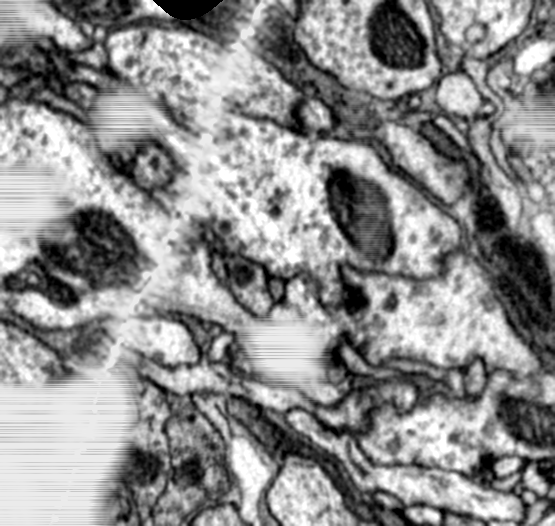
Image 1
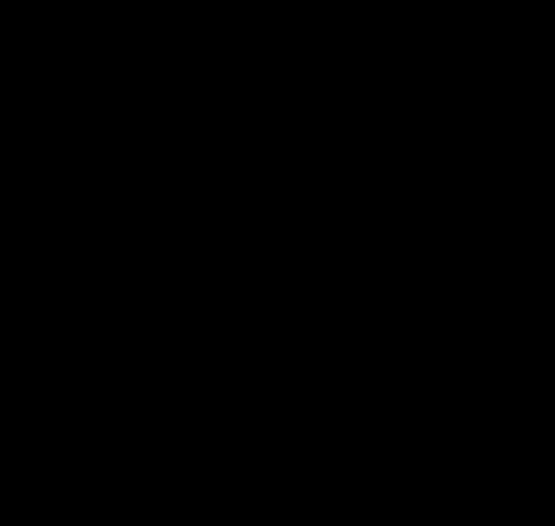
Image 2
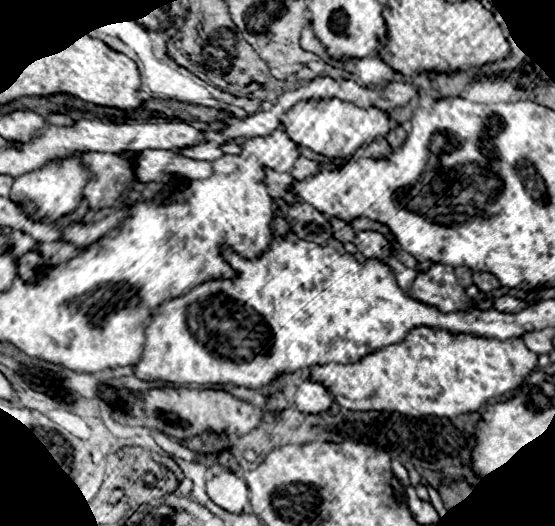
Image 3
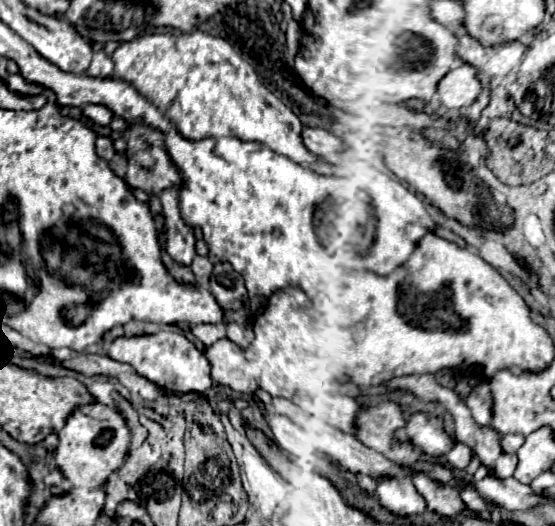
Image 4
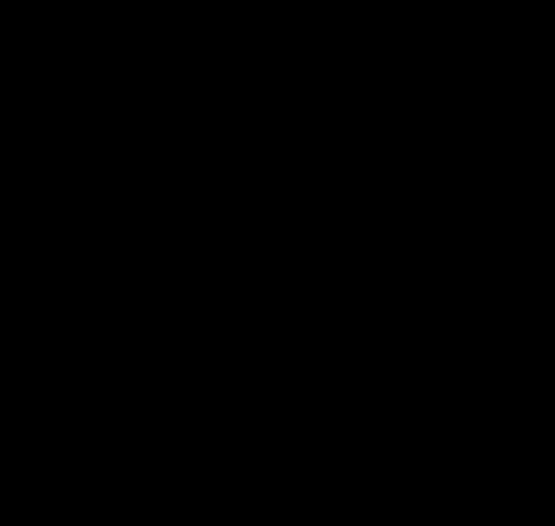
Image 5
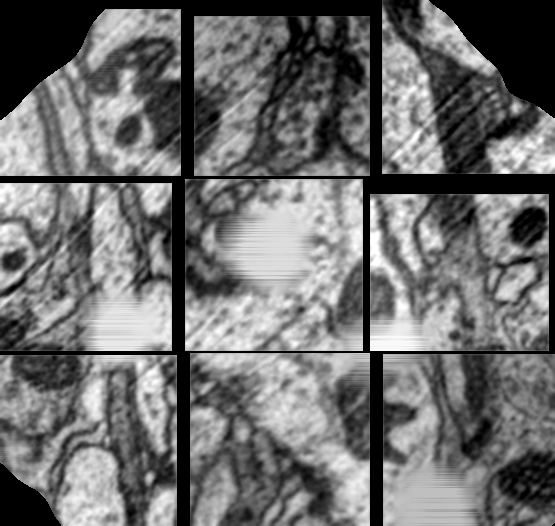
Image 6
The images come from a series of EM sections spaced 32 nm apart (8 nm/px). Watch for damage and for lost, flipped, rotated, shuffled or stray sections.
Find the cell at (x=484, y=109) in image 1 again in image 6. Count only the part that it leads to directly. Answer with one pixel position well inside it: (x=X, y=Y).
(x=515, y=279)

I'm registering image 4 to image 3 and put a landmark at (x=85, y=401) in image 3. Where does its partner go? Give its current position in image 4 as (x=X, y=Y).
(x=503, y=236)

